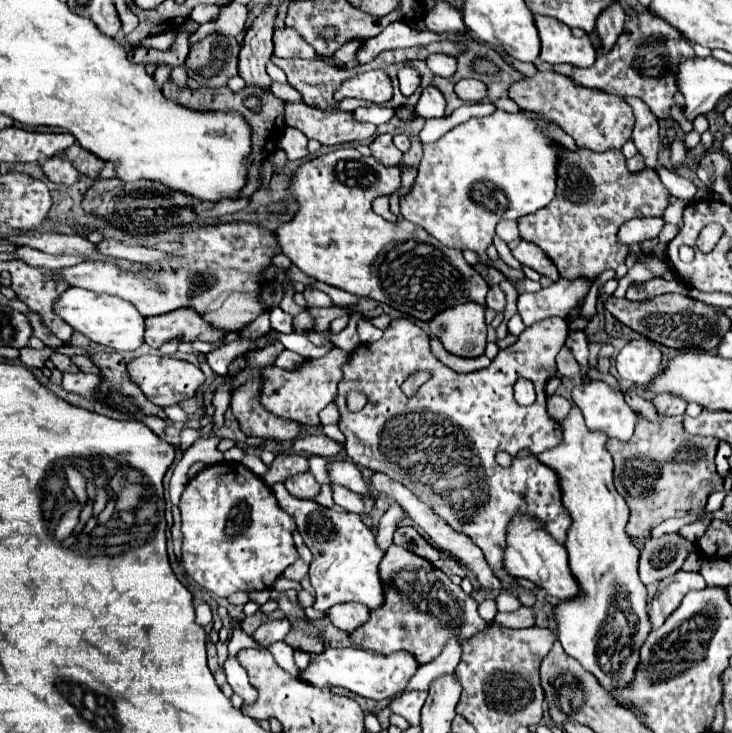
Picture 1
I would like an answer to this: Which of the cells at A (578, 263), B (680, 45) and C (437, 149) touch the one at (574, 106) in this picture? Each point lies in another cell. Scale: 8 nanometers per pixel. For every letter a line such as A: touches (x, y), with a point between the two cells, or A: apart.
A: touches (598, 151)
B: touches (594, 89)
C: touches (539, 113)

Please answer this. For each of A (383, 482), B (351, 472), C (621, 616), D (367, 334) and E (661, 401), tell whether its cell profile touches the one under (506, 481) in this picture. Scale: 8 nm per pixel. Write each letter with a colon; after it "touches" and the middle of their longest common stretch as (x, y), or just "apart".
A: touches (468, 537)
B: touches (355, 463)
C: touches (557, 478)
D: touches (373, 341)
E: apart

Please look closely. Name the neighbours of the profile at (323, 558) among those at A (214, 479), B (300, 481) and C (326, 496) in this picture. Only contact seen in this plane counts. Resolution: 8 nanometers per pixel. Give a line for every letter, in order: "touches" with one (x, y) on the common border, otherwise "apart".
A: touches (283, 509)
B: touches (293, 495)
C: touches (323, 505)

